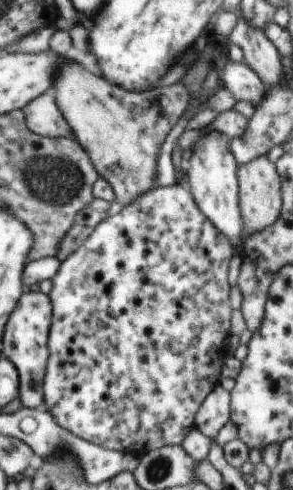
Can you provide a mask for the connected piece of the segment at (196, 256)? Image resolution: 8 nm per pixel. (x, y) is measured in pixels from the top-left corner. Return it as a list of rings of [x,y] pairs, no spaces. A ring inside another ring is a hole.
[[[174,183],[172,186],[155,188],[153,190],[148,190],[144,192],[142,196],[138,196],[134,203],[130,203],[129,206],[123,207],[119,214],[114,216],[109,216],[106,220],[103,220],[94,228],[92,234],[84,241],[84,244],[76,252],[73,252],[66,260],[61,261],[60,268],[56,273],[56,276],[52,279],[52,290],[50,291],[50,300],[52,300],[52,328],[50,328],[50,338],[48,340],[48,345],[50,347],[50,356],[48,357],[48,368],[46,368],[46,378],[45,378],[45,400],[48,410],[50,410],[51,415],[54,420],[68,433],[78,436],[78,438],[83,438],[85,441],[91,442],[92,444],[103,446],[104,448],[117,451],[131,451],[137,455],[144,452],[144,446],[148,444],[146,440],[146,434],[156,430],[156,432],[176,432],[178,438],[182,436],[178,430],[186,430],[186,428],[192,428],[194,424],[194,414],[198,412],[198,408],[204,399],[210,392],[212,388],[218,384],[218,378],[220,378],[220,370],[222,370],[222,364],[224,364],[224,342],[230,334],[230,304],[228,304],[228,294],[230,294],[230,288],[228,288],[228,264],[230,264],[230,259],[234,255],[232,252],[232,244],[230,240],[218,232],[217,226],[213,224],[213,221],[208,220],[207,216],[204,216],[196,201],[194,200],[193,193],[191,193],[186,185],[181,185],[180,183]]]

